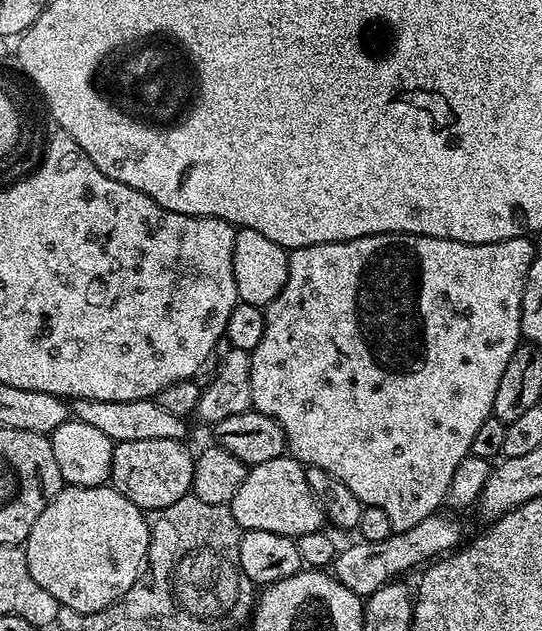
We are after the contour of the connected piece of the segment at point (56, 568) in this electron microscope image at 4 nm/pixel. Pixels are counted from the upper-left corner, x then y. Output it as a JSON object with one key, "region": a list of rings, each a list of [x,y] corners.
{"region":[[[66,485],[39,512],[39,520],[25,538],[23,549],[27,568],[35,584],[43,592],[55,596],[58,607],[75,608],[75,612],[90,614],[107,608],[119,601],[137,583],[149,557],[150,523],[145,523],[146,511],[140,510],[127,496],[114,490],[112,485],[70,486]]]}

